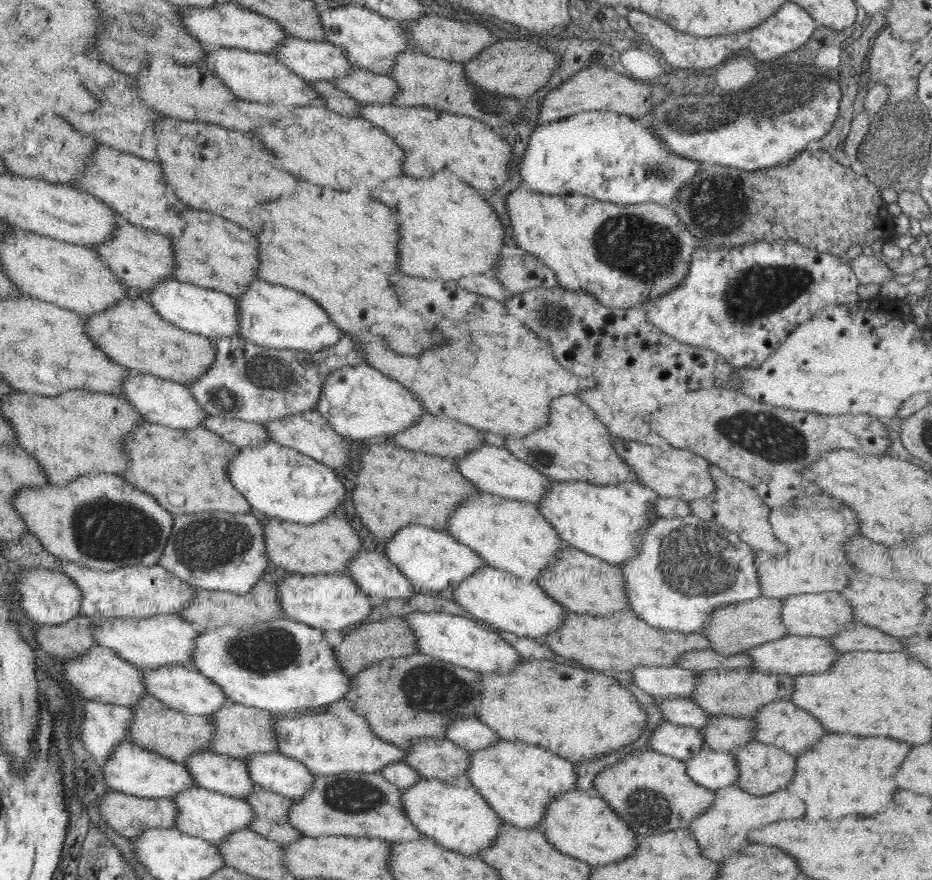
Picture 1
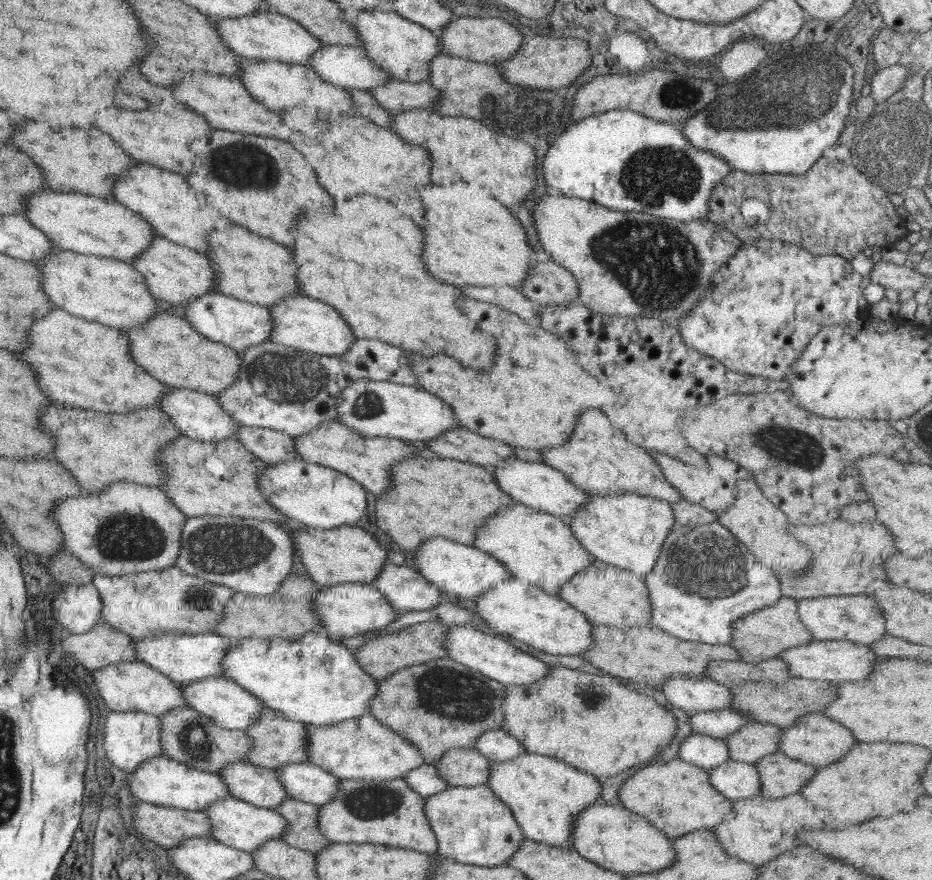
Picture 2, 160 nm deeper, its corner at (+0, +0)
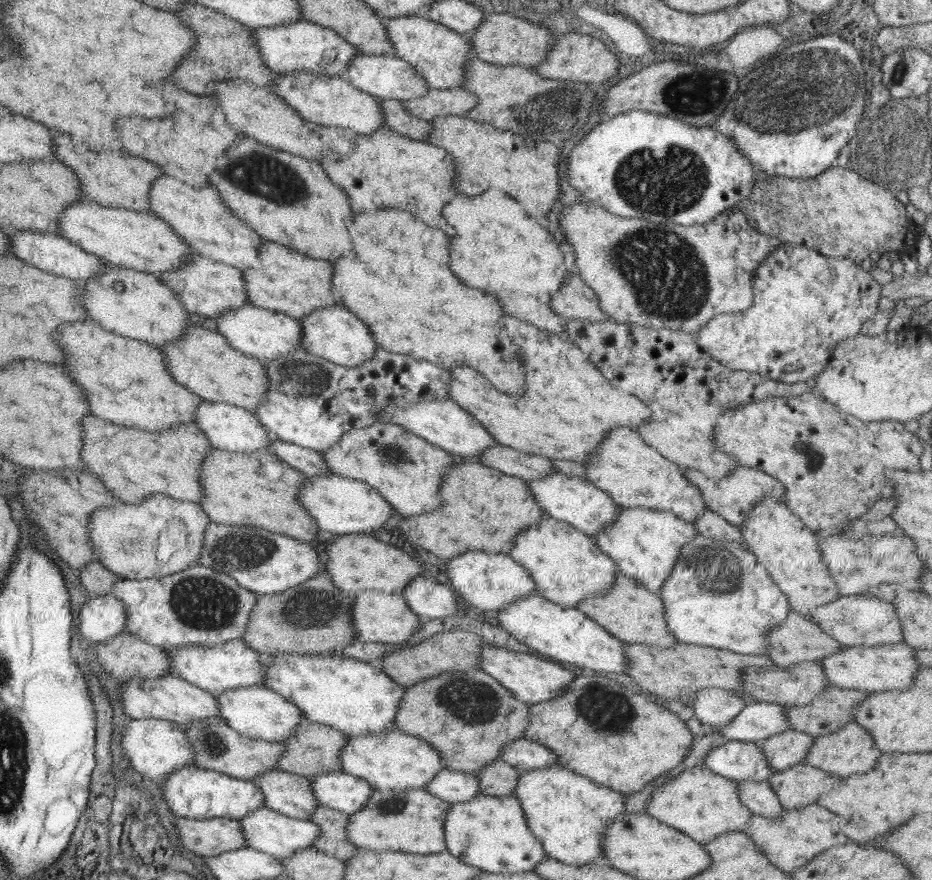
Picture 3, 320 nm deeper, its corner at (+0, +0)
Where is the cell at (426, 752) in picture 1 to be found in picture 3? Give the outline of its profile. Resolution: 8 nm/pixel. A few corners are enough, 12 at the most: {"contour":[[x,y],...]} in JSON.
{"contour":[[502,760],[474,774],[488,796],[514,796],[521,775]]}

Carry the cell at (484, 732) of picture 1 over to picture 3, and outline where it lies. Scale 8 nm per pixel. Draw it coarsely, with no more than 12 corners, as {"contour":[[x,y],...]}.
{"contour":[[524,737],[499,758],[519,773],[558,764],[549,748]]}

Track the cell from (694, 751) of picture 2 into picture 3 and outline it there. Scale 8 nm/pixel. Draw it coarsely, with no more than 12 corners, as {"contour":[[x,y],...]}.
{"contour":[[726,740],[703,766],[735,782],[768,780],[760,744]]}

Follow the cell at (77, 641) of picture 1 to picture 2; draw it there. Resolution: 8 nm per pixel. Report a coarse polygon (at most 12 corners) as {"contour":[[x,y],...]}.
{"contour":[[104,620],[68,635],[65,654],[90,671],[138,660],[132,637]]}

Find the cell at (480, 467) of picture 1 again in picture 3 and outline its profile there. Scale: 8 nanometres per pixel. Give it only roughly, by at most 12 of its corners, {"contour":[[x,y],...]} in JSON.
{"contour":[[588,479],[528,480],[537,505],[591,537],[621,509]]}

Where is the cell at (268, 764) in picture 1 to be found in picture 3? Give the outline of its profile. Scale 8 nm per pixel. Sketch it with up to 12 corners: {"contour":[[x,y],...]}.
{"contour":[[342,771],[310,776],[319,804],[361,810],[371,783]]}

